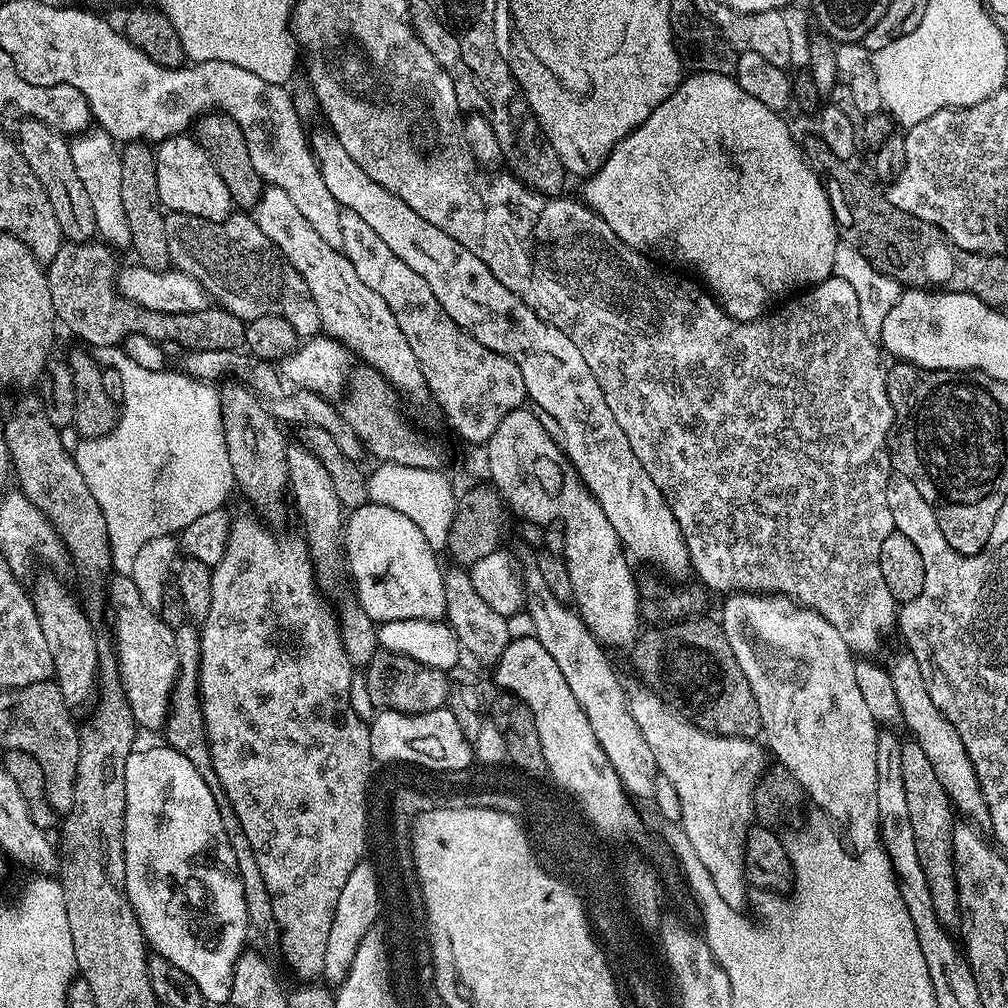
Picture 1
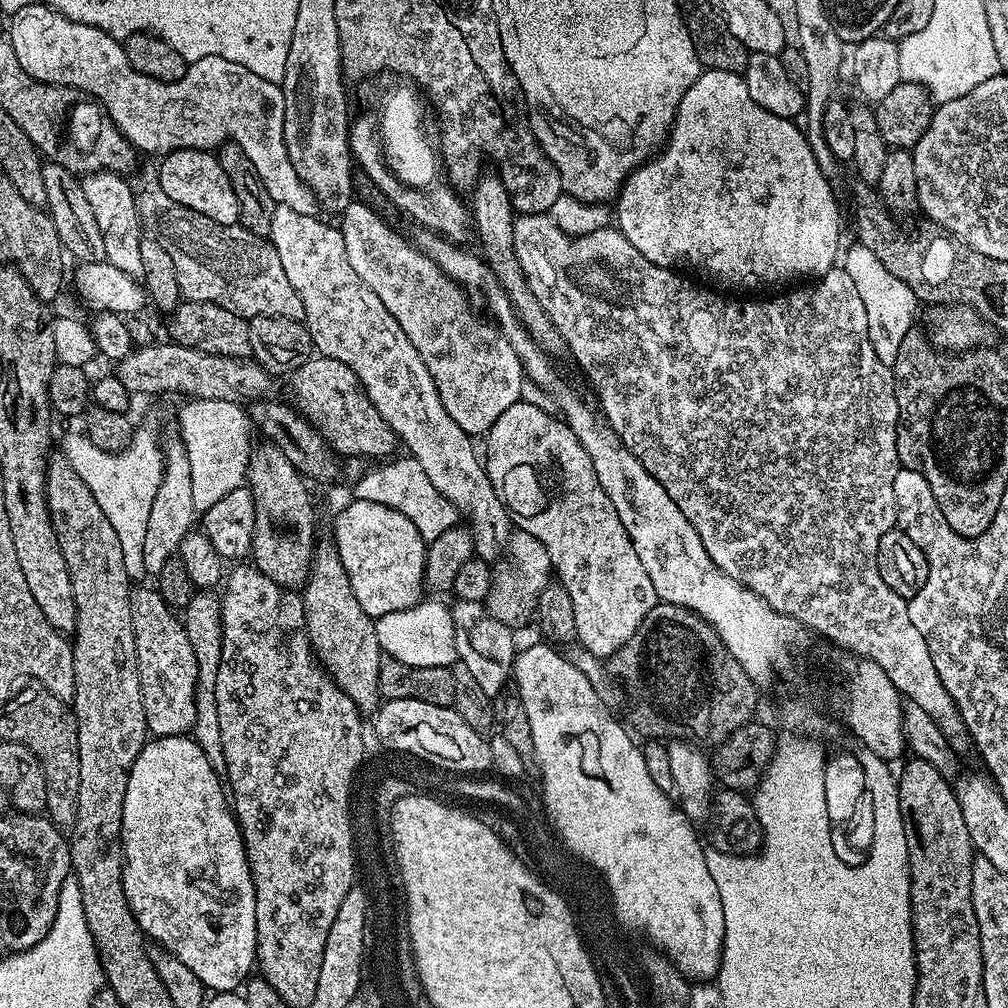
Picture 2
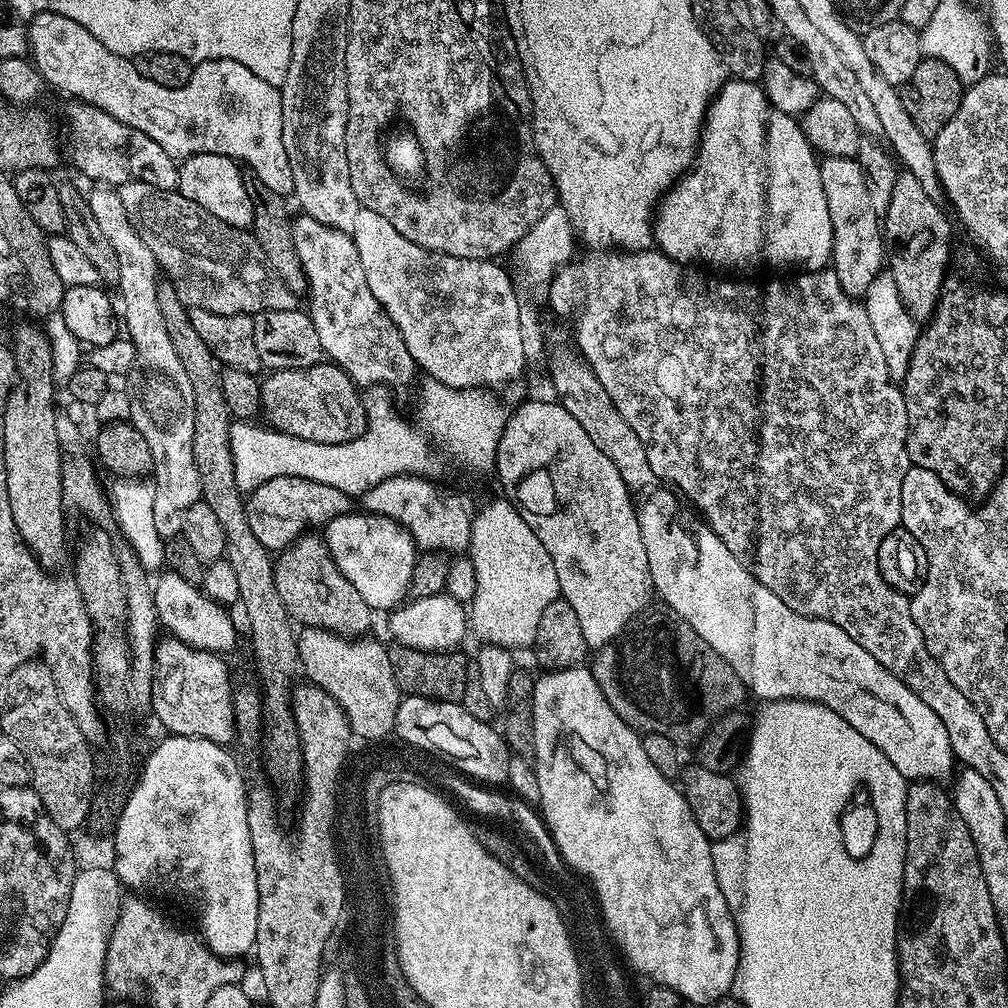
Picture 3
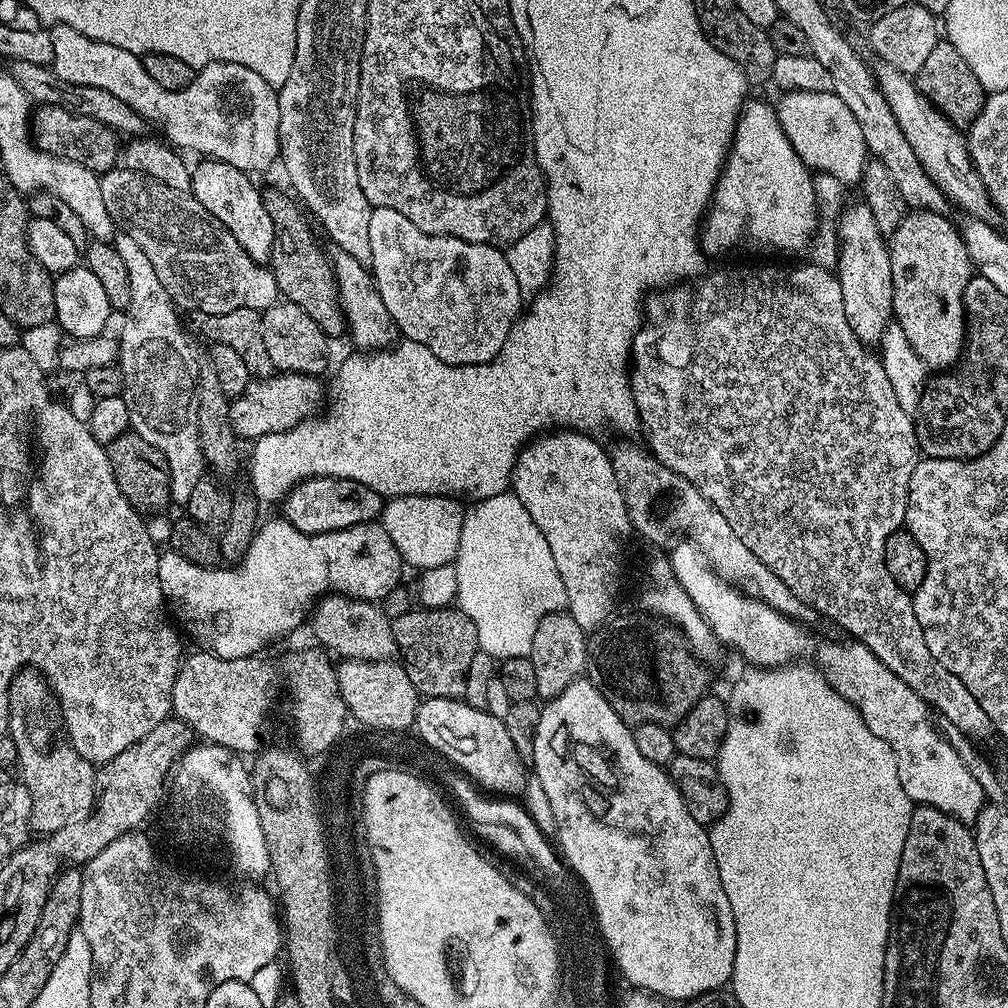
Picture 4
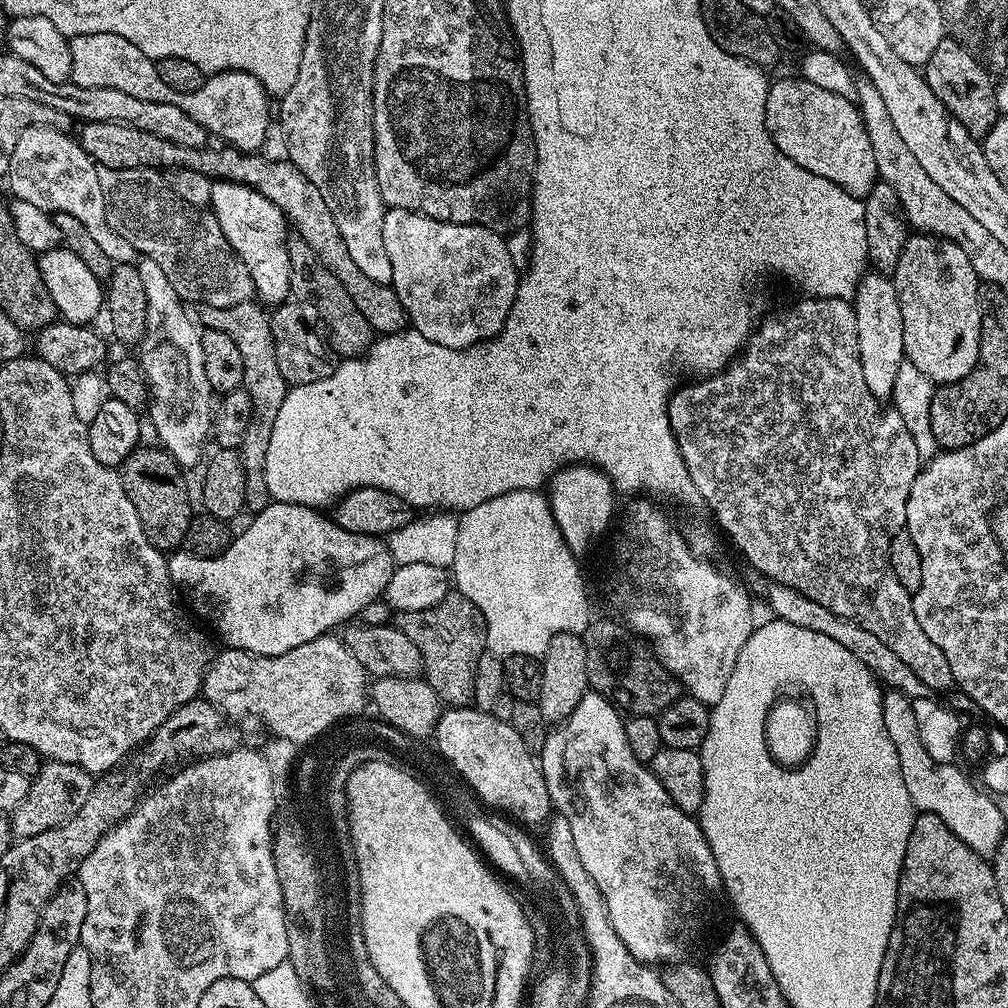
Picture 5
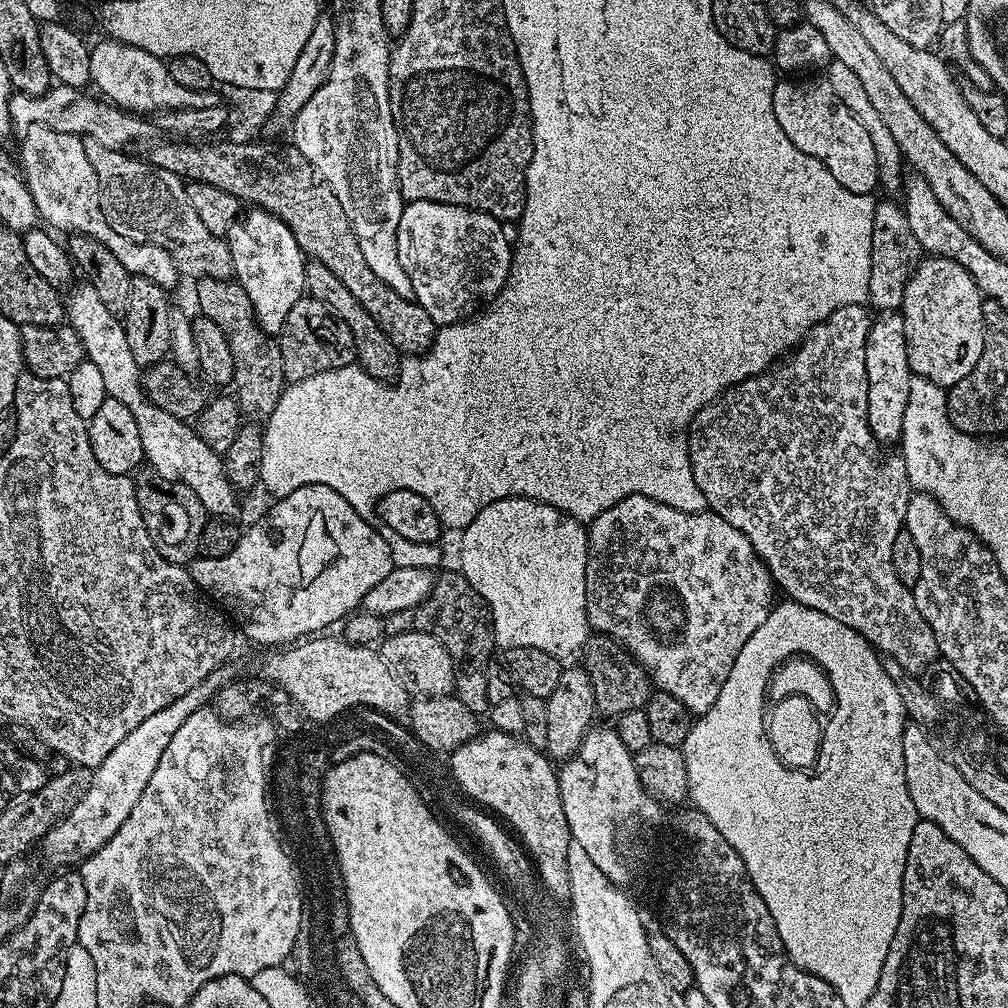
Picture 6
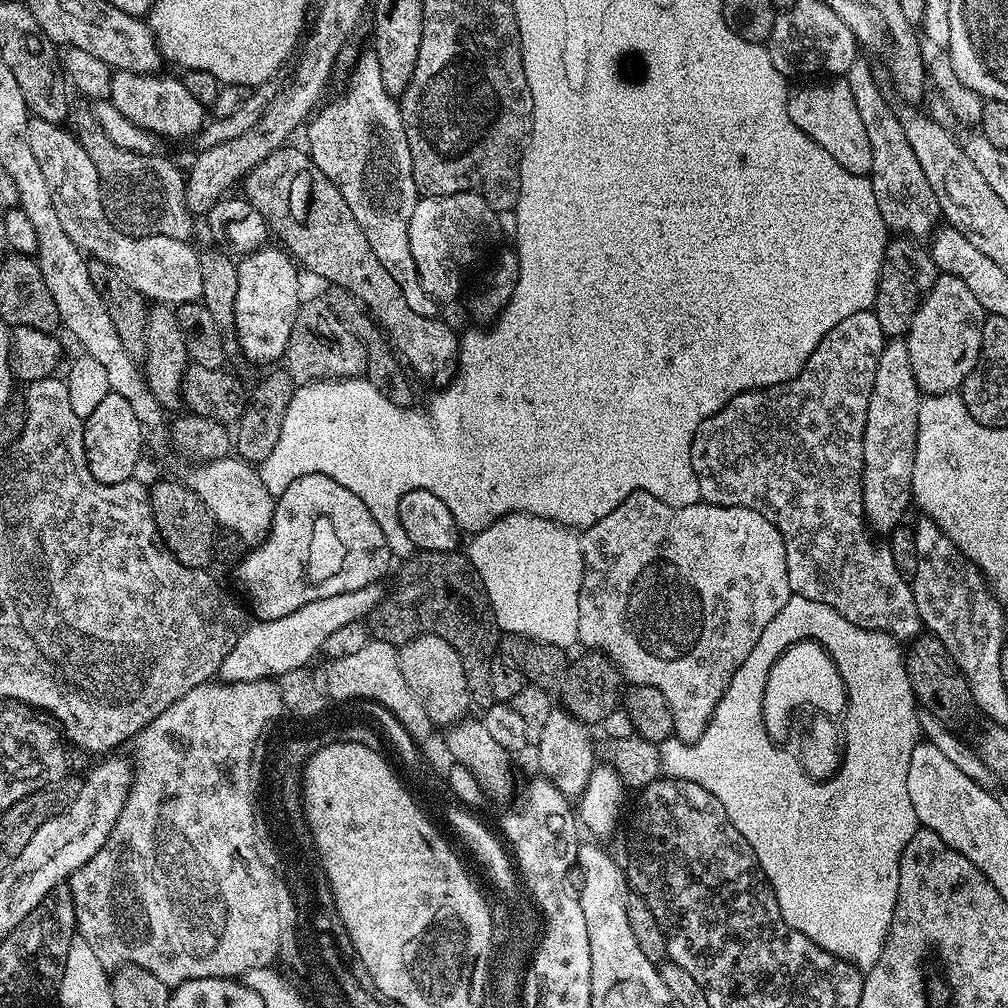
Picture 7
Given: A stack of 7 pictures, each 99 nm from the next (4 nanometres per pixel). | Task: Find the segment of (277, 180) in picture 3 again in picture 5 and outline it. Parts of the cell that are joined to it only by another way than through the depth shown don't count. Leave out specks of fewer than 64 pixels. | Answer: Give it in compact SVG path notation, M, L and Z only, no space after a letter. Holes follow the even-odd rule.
M86 34L85 36L74 36L70 40L72 46L72 74L71 83L78 86L110 86L110 90L123 90L125 94L134 94L134 98L142 98L143 100L153 100L154 102L170 102L174 106L178 106L182 110L186 110L188 116L203 118L207 121L206 127L213 137L221 136L221 141L227 142L231 147L239 148L242 152L260 152L263 149L264 139L268 136L268 103L270 97L265 92L263 86L258 82L258 78L254 78L245 72L217 72L209 75L201 88L193 92L175 92L170 90L170 86L166 86L166 82L162 82L162 78L158 78L158 70L156 69L156 61L149 58L146 54L142 54L142 50L138 50L138 46L134 46L134 42L126 42L126 38L118 38L118 34Z

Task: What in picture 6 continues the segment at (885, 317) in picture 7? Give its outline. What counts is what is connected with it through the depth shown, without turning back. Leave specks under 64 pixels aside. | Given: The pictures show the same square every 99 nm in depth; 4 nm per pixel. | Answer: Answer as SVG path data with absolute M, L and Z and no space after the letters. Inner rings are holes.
M880 200L876 203L871 231L869 305L879 313L890 314L903 307L905 284L923 257L924 251L907 221L899 203Z

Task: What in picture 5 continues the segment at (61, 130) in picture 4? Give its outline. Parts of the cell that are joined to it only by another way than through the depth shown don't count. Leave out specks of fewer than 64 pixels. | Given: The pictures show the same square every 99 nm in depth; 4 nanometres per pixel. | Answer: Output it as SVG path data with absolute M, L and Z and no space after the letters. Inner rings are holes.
M84 122L79 125L78 139L82 150L96 161L101 168L117 168L120 164L129 164L132 168L154 168L171 170L173 168L189 168L212 177L213 181L232 180L236 184L245 184L258 194L270 198L278 210L282 210L291 231L300 236L318 254L318 258L346 286L346 294L354 298L354 306L362 310L362 318L370 322L373 333L387 334L389 332L405 331L409 323L406 310L392 289L391 284L374 282L350 258L350 250L346 250L346 242L342 242L342 234L338 230L338 222L334 222L334 214L322 198L318 186L292 165L287 158L267 160L260 152L242 152L239 148L220 146L224 148L191 148L178 146L166 138L158 138L158 134L150 134L146 130L138 130L134 126L115 124L114 122Z

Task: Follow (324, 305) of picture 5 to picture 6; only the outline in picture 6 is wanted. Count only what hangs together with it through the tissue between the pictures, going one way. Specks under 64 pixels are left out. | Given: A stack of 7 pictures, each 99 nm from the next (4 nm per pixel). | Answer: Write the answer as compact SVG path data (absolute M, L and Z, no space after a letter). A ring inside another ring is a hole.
M312 260L304 265L304 286L307 295L322 302L337 318L346 322L346 326L350 326L350 334L354 338L356 347L355 363L358 367L375 380L395 381L400 374L402 353L396 349L394 342L390 342L390 338L386 338L386 334L382 334L378 322L374 322L374 318L370 318L370 314L366 314L366 310L362 310L362 302L358 302L358 298L354 298L354 294L350 294L350 290L346 290L346 286L342 286L342 281L331 270L326 270L326 266L322 266L322 262Z

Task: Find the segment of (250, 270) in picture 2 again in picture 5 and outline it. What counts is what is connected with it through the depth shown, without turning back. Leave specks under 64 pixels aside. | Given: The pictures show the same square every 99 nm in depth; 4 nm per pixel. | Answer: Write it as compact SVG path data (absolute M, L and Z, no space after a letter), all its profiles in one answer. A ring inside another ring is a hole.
M98 167L98 182L102 186L108 224L119 236L126 238L126 242L130 242L130 246L134 246L141 257L162 266L162 274L170 278L170 286L174 286L181 300L189 305L229 308L253 299L254 282L250 278L250 270L246 262L238 258L230 242L226 242L226 234L222 234L222 226L218 226L215 215L205 214L201 209L182 202L182 198L178 198L178 194L170 190L163 171L154 168L118 170Z

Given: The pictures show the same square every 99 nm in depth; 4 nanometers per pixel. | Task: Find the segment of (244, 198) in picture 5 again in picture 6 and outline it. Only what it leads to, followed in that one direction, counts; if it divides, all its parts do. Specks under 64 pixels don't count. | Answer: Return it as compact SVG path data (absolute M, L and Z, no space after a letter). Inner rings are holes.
M253 207L243 213L242 219L230 229L226 239L232 255L234 279L237 284L242 286L242 290L246 290L246 298L250 298L250 306L254 310L258 326L263 332L269 334L280 333L286 322L286 314L290 314L294 302L298 302L306 292L304 286L306 257L298 246L298 238L294 238L294 234L290 230L290 226L286 226L286 222L274 218L274 214Z

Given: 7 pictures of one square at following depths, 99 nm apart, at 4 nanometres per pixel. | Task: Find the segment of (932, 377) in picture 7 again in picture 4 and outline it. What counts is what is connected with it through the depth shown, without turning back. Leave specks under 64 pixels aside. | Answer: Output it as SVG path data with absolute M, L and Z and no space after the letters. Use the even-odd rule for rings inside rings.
M908 210L901 218L898 228L894 229L887 241L890 254L890 274L894 282L892 315L895 323L906 330L910 346L922 358L922 362L932 370L948 370L964 354L966 343L966 321L964 318L964 291L966 282L974 274L970 254L960 236L960 229L948 221L943 212Z

